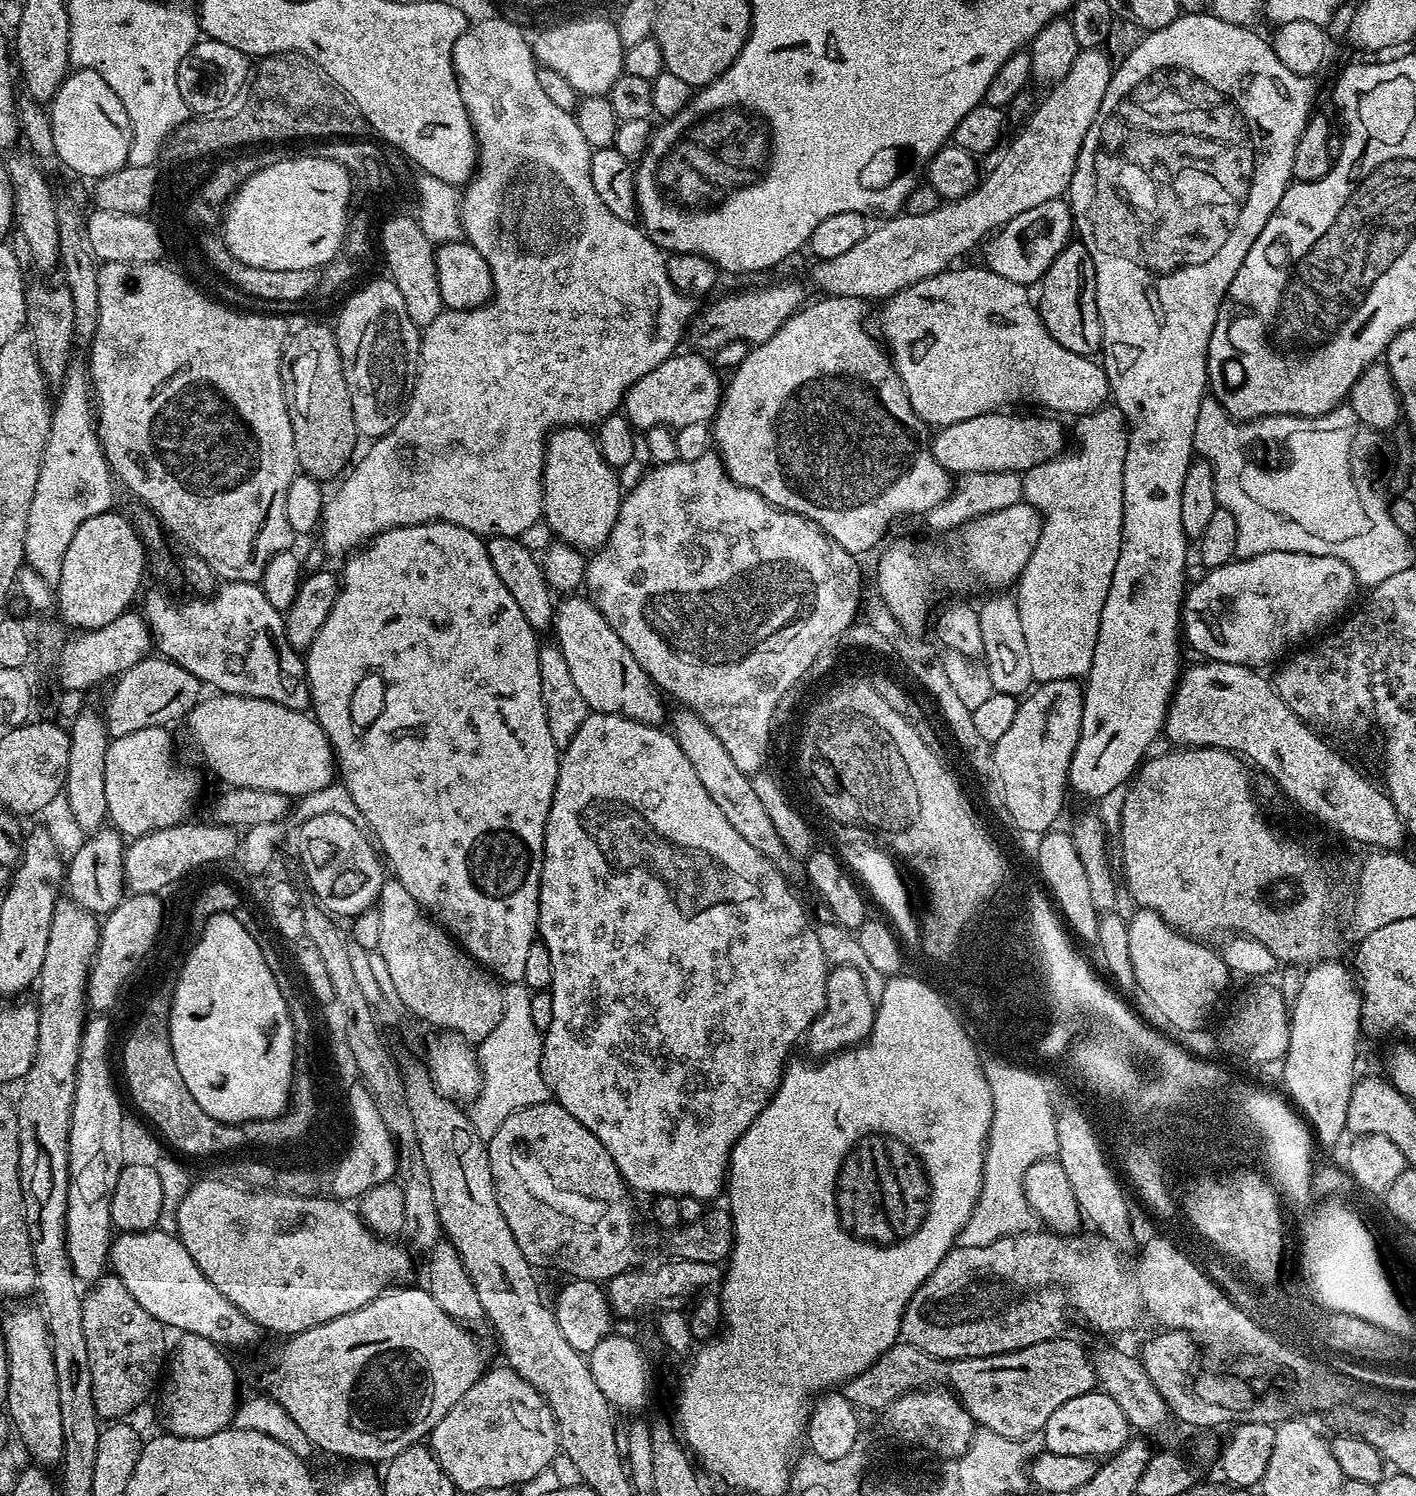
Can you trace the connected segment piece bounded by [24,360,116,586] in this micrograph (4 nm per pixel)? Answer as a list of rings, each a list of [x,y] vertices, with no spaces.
[[[76,360],[68,365],[67,373],[57,392],[59,394],[53,403],[50,434],[47,435],[46,446],[43,447],[42,466],[39,467],[37,485],[34,486],[33,501],[30,502],[24,551],[25,563],[51,586],[61,578],[62,563],[78,526],[86,518],[109,512],[115,507],[114,486],[116,487],[114,474],[105,458],[100,439],[96,435],[90,378],[81,361],[79,363]]]

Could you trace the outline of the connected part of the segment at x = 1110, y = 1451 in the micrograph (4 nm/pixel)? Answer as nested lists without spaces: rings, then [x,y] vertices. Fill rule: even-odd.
[[[1093,1390],[1078,1398],[1070,1398],[1070,1402],[1062,1402],[1050,1418],[1046,1418],[1046,1426],[1042,1430],[1042,1444],[1049,1452],[1056,1455],[1084,1455],[1095,1458],[1115,1456],[1116,1451],[1130,1439],[1130,1429],[1126,1414],[1114,1398],[1104,1392]]]

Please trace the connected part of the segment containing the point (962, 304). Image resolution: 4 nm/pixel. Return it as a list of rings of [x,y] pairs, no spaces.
[[[952,266],[930,278],[922,278],[922,282],[914,282],[914,286],[889,296],[887,300],[883,301],[881,307],[884,309],[880,312],[881,334],[879,333],[879,335],[891,355],[892,365],[896,367],[898,378],[910,398],[910,406],[919,420],[923,420],[928,426],[936,424],[937,429],[942,429],[954,422],[966,422],[966,418],[978,418],[983,412],[1007,409],[1011,400],[1029,400],[1032,404],[1041,404],[1044,407],[1041,409],[1047,410],[1049,413],[1065,412],[1066,415],[1072,416],[1071,418],[1079,418],[1088,412],[1103,408],[1109,403],[1108,375],[1105,374],[1103,367],[1093,357],[1079,356],[1074,354],[1074,350],[1066,350],[1066,346],[1062,346],[1048,333],[1040,317],[1039,307],[1034,303],[1033,293],[1031,296],[1028,293],[1031,291],[1025,285],[1010,282],[1010,278],[1002,278],[1002,274],[994,274],[994,270],[983,266],[977,266],[977,268],[960,267]]]

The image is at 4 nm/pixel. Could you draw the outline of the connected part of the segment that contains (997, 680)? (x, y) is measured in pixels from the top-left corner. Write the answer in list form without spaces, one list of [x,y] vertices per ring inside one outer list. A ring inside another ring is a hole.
[[[992,594],[984,605],[979,605],[982,630],[982,661],[989,670],[992,691],[1023,697],[1033,687],[1030,670],[1030,650],[1022,631],[1022,618],[1018,615],[1015,599],[1008,594]]]

